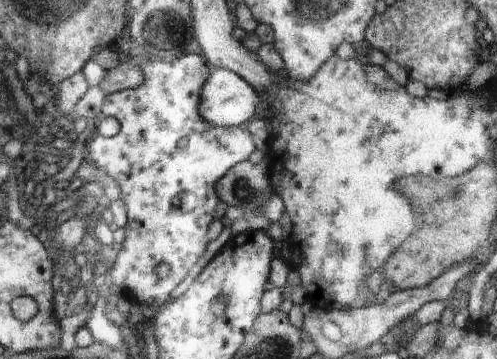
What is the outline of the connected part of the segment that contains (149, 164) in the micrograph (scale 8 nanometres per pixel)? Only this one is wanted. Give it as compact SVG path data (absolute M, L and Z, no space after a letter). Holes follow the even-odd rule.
M188 53L183 57L176 58L172 62L166 60L162 61L148 61L140 65L139 69L146 75L146 85L140 85L138 89L132 89L132 91L120 91L120 93L112 93L104 99L104 104L102 105L101 113L104 115L110 115L118 120L120 124L120 131L114 135L114 137L103 137L98 134L94 135L89 141L86 149L86 162L93 164L98 170L104 172L108 176L112 177L120 186L122 193L120 198L124 201L126 205L126 212L128 213L128 223L125 226L125 239L121 244L121 251L118 253L115 263L109 272L110 282L113 282L116 287L123 293L122 297L118 300L118 309L124 309L126 313L129 314L131 304L126 297L132 297L134 301L147 305L158 306L159 309L167 304L166 300L170 297L170 293L175 287L177 287L188 275L188 272L194 265L198 262L199 258L203 255L203 252L209 244L209 237L207 237L207 232L215 220L214 213L216 213L216 207L218 205L218 195L216 195L216 189L214 185L238 163L248 160L250 155L256 149L252 137L249 135L247 129L242 126L216 126L210 125L206 122L206 119L202 118L200 114L200 103L201 103L201 92L204 83L208 75L210 75L212 68L204 60L204 57L200 54L198 57L197 53ZM158 265L166 265L168 267L168 275L166 277L160 277L158 275Z

